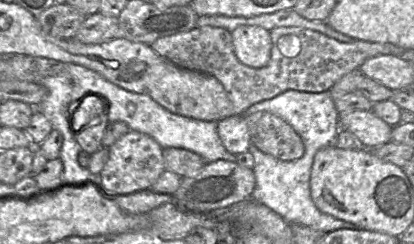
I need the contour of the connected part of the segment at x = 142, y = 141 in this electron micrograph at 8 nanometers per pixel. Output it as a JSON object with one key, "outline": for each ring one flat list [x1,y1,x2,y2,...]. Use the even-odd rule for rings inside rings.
{"outline":[[129,130,108,148,108,160,98,179,109,193,131,194,150,189,164,171,163,148,158,142,145,133]]}

